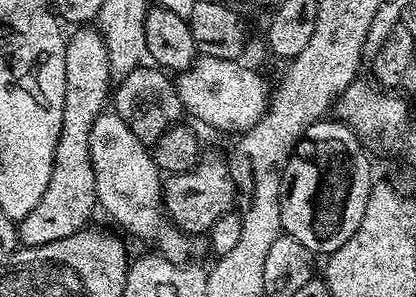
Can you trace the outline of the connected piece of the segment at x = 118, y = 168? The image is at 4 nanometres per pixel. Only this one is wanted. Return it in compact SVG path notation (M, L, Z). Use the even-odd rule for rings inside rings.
M105 111L94 119L94 127L90 131L90 159L94 167L96 180L96 199L101 210L105 209L124 229L129 229L136 237L144 241L153 241L155 248L163 256L173 259L183 258L183 253L192 249L193 238L187 233L181 233L175 225L166 220L166 210L162 204L162 174L156 167L149 146L144 145L130 127L115 111Z

